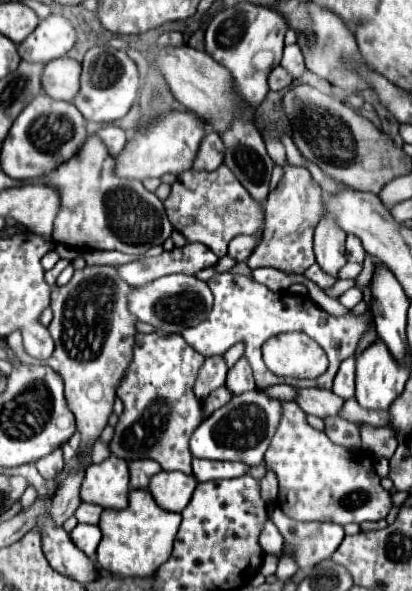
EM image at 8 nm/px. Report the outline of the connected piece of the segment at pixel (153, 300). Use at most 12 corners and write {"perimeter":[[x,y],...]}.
{"perimeter":[[174,273],[128,293],[130,313],[166,333],[202,323],[210,287]]}

